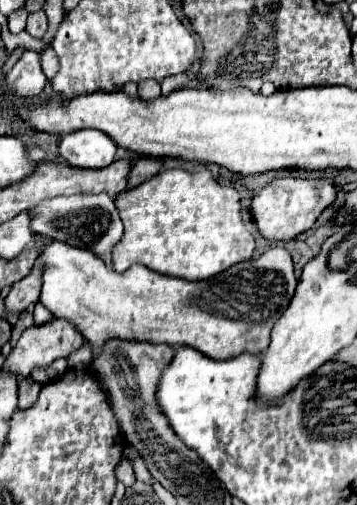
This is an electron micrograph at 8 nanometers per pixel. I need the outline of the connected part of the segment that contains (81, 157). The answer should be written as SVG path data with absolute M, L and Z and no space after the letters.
M80 129L62 135L60 155L68 165L78 169L102 169L114 161L116 143L102 131Z

